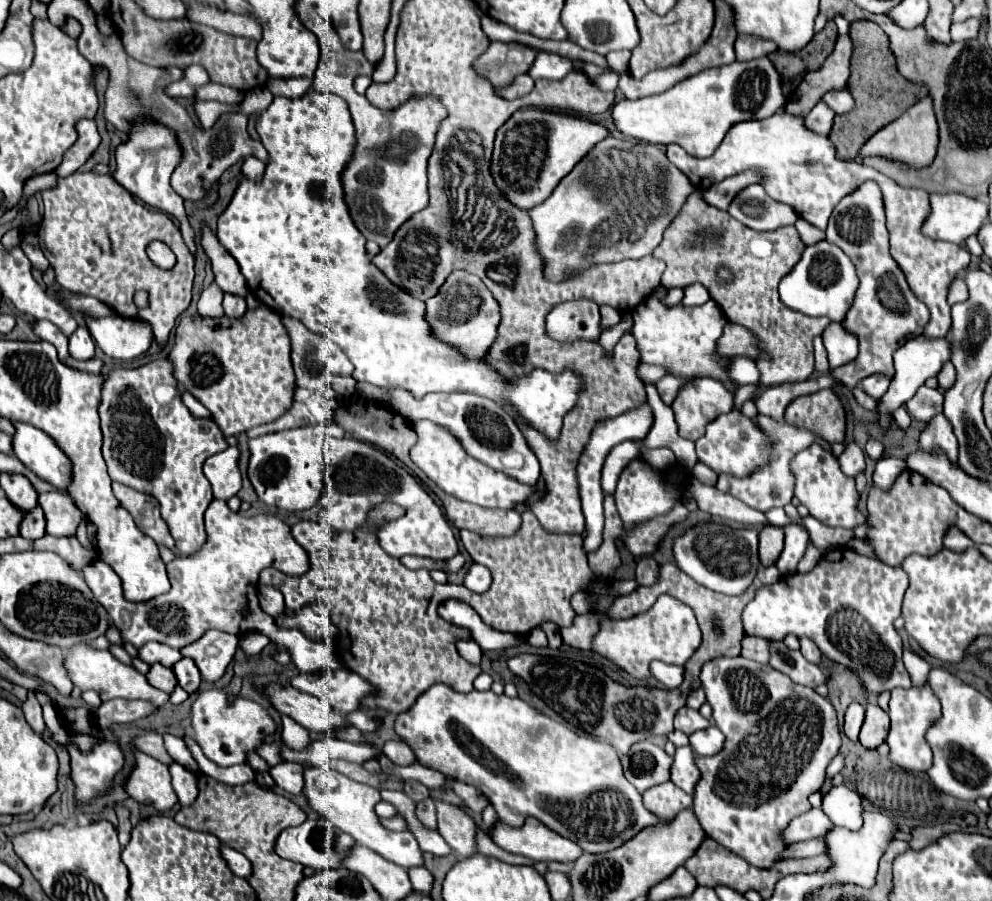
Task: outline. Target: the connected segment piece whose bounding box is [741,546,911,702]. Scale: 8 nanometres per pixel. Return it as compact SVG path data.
M839 546L827 552L811 572L789 574L777 584L761 588L741 614L743 630L747 636L772 641L782 641L787 634L811 638L825 658L847 666L861 680L867 702L875 702L885 690L911 688L901 662L901 636L893 628L895 618L901 616L907 586L903 568L887 568L849 546Z

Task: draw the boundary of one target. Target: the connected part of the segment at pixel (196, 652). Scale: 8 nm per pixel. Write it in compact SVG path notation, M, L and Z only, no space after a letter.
M209 630L201 640L183 648L181 654L195 662L203 682L217 682L233 660L237 644L239 636L223 630Z

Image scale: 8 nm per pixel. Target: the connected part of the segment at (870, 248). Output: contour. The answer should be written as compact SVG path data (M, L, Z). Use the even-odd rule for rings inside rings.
M869 180L861 184L853 194L845 196L837 204L827 226L827 242L837 244L845 254L849 254L849 258L857 268L859 278L855 302L851 306L849 316L843 322L847 330L859 336L859 356L849 364L833 368L829 374L847 388L857 386L861 378L867 378L877 372L893 376L893 358L891 358L893 352L905 344L907 336L915 338L923 332L923 324L927 324L929 320L929 310L911 292L903 270L889 254L883 200L879 186L875 182ZM882 284L891 284L891 290L887 292Z

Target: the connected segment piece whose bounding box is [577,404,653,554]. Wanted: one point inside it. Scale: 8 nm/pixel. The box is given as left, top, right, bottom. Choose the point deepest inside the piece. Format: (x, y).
(606, 433)

